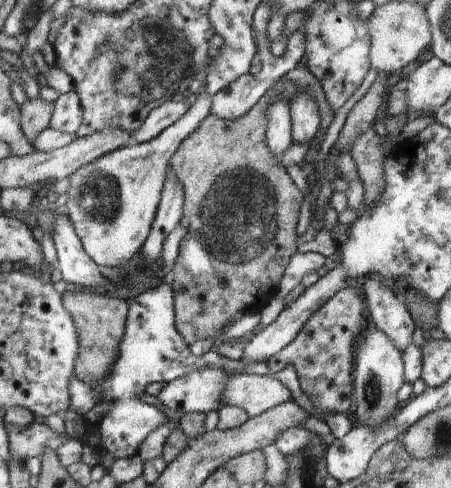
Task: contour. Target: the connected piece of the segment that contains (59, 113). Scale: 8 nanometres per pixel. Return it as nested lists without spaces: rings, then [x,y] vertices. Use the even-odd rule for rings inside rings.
[[[75,89],[60,94],[54,101],[50,126],[57,131],[76,133],[82,122],[82,103]]]

